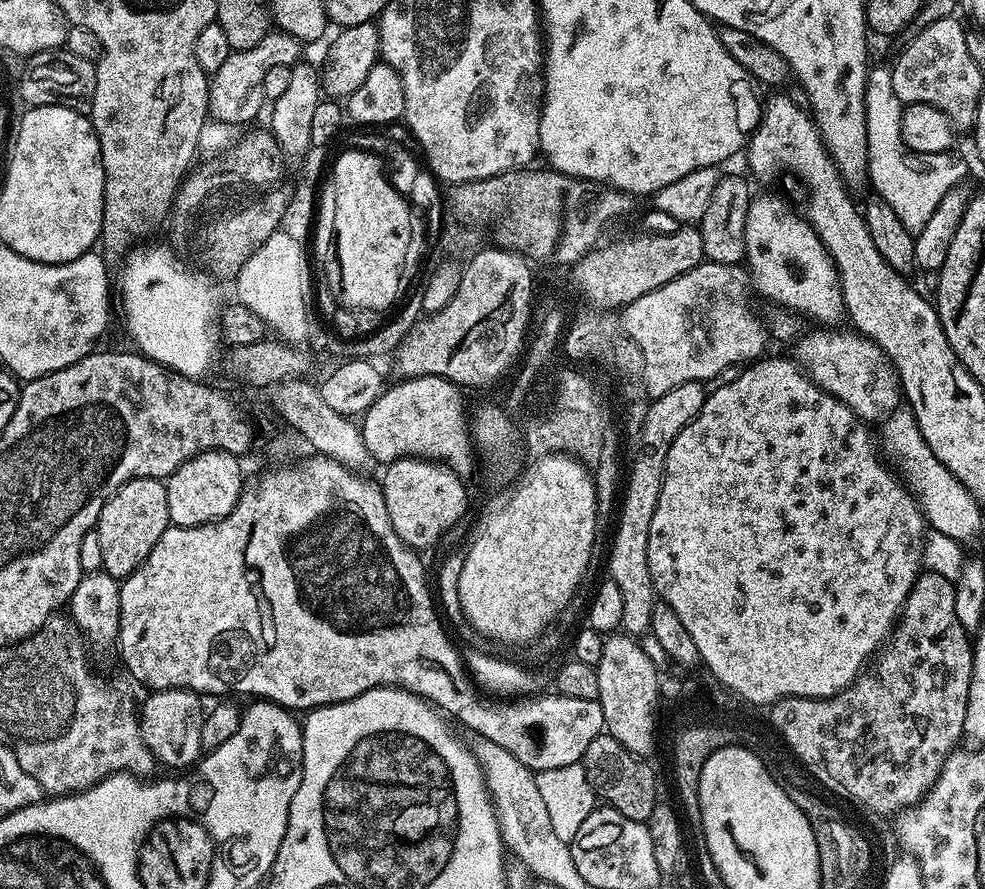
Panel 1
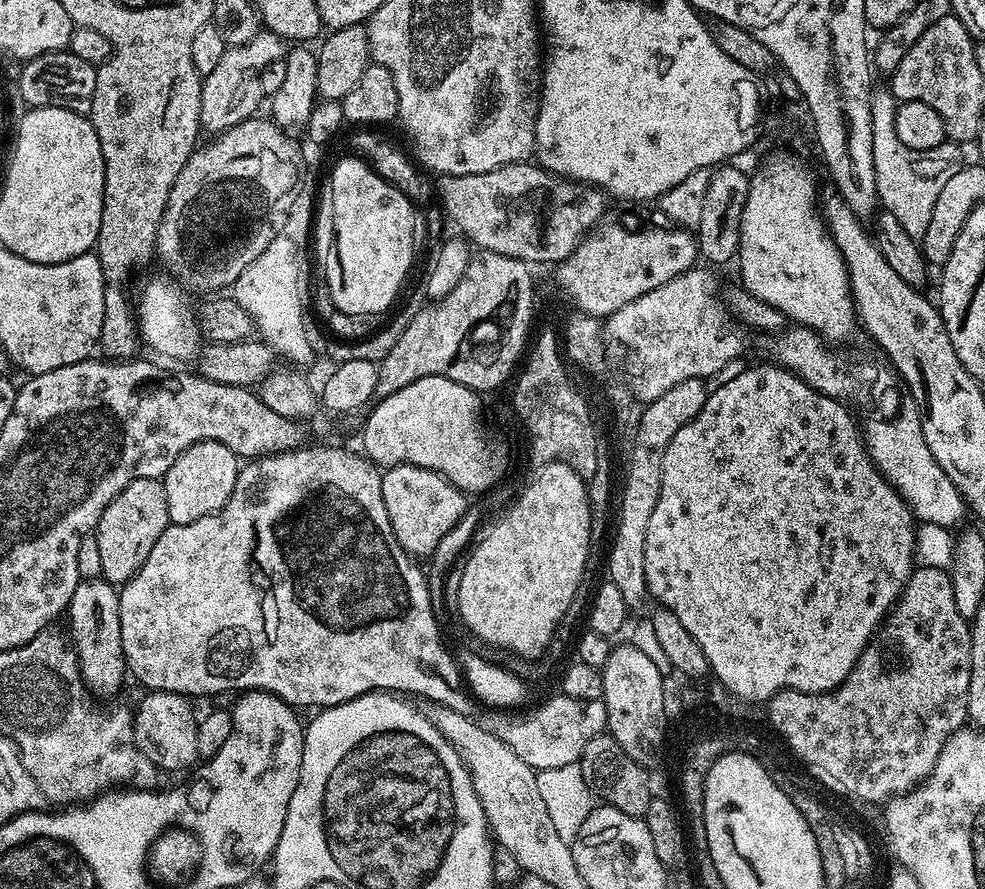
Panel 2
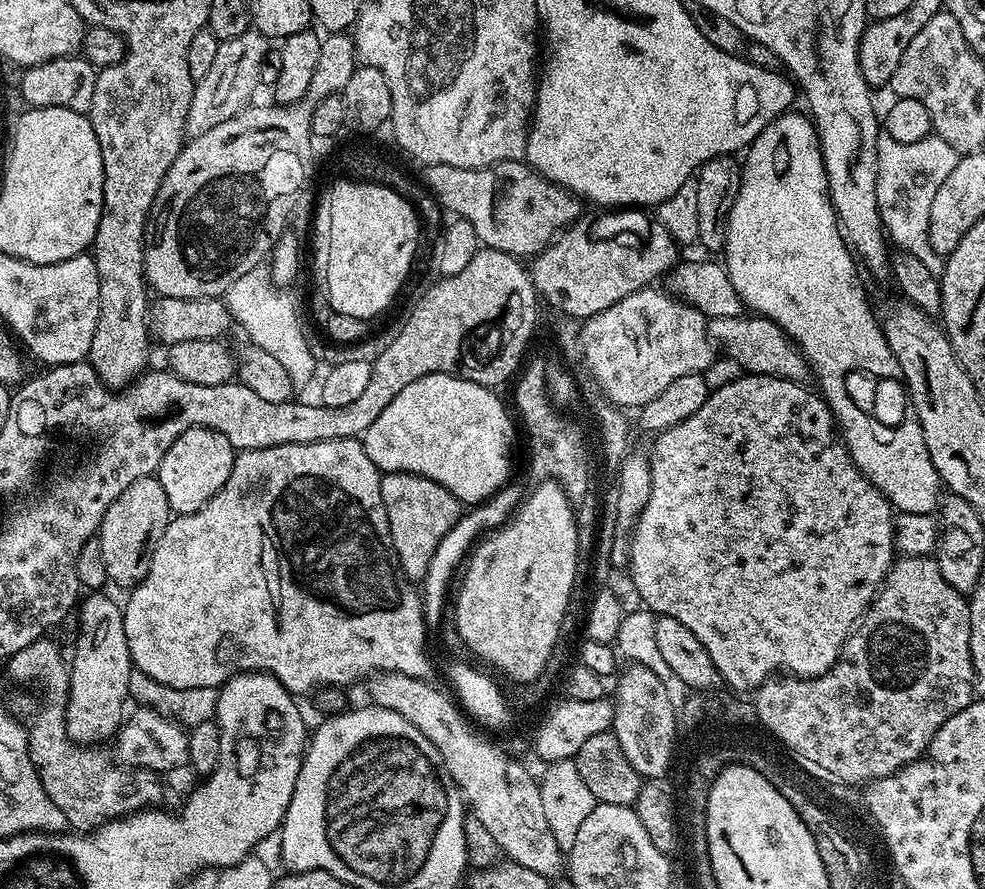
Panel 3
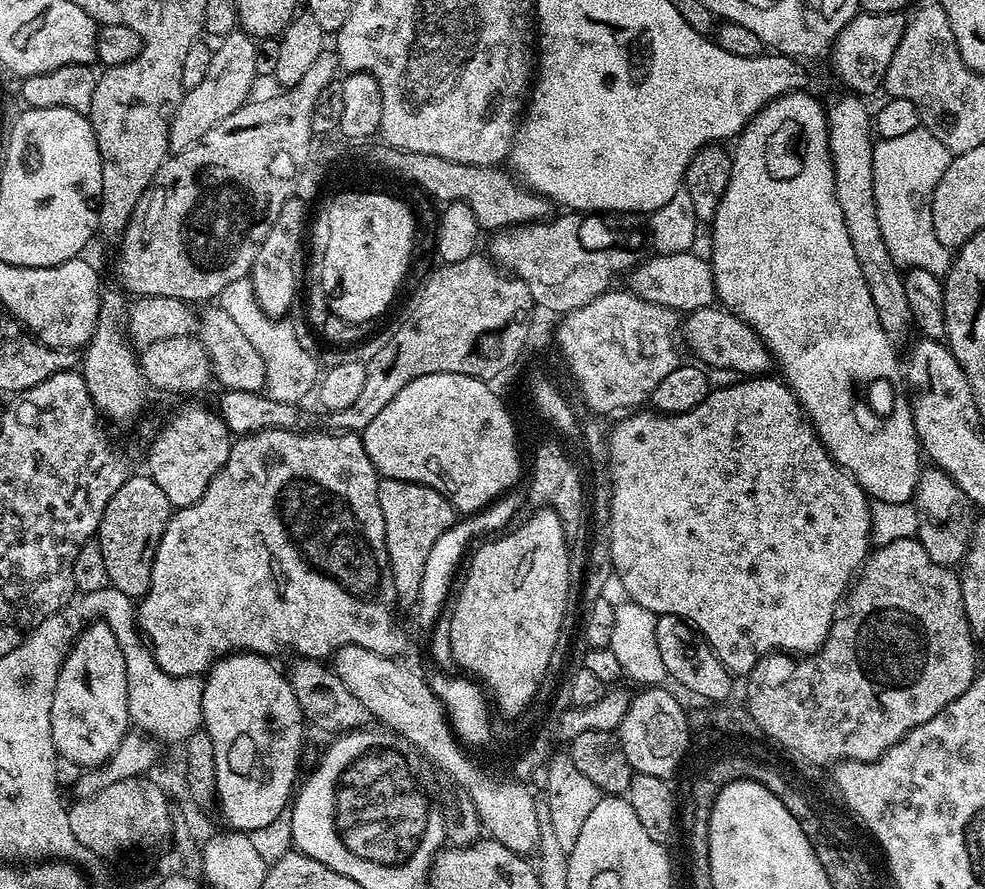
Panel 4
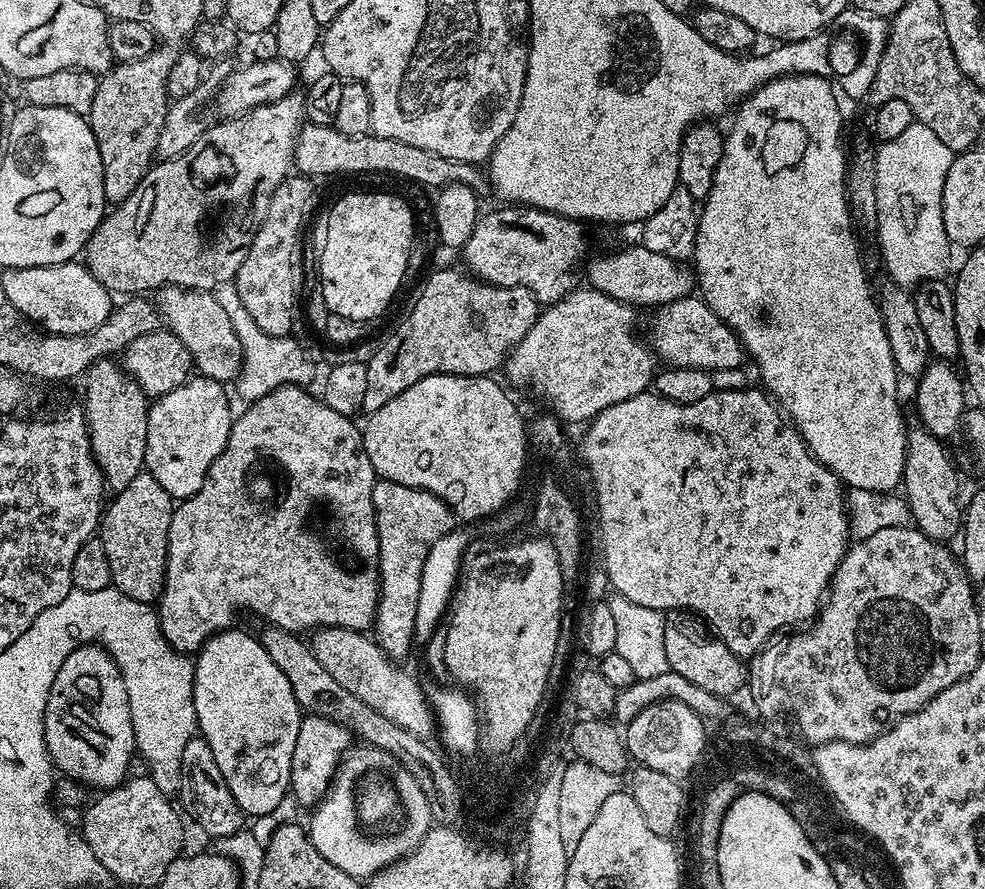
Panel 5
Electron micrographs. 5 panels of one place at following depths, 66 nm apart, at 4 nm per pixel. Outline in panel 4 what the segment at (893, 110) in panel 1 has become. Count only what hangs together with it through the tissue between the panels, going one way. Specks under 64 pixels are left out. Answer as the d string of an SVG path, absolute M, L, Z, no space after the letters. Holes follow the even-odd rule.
M921 126L910 130L910 134L902 134L902 138L877 139L872 145L872 157L872 189L886 250L905 269L930 270L930 274L943 277L952 268L954 252L942 246L934 234L932 195L942 174L946 174L950 159L946 146Z

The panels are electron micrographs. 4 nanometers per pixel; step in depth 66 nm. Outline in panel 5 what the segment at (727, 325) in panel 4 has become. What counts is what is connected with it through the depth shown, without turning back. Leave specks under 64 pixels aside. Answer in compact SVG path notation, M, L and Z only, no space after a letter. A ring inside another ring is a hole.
M691 294L669 304L661 304L654 314L650 347L661 361L668 360L664 362L671 367L717 370L736 368L746 360L744 345L736 336L736 331L726 326L726 322L722 322L722 318L718 318L699 295Z

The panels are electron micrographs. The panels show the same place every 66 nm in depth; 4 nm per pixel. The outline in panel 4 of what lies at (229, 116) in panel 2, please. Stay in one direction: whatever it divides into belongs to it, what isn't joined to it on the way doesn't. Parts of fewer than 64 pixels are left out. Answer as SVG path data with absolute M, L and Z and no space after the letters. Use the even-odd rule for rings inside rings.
M231 34L223 37L215 45L210 58L210 70L206 70L206 78L198 82L198 86L187 89L180 103L181 110L177 112L168 131L168 151L175 154L194 146L222 118L226 118L251 97L251 90L256 82L256 65L260 57L256 50L257 41L247 34ZM240 35L240 36L238 36ZM220 44L220 45L219 45ZM187 108L196 108L196 112L187 112Z

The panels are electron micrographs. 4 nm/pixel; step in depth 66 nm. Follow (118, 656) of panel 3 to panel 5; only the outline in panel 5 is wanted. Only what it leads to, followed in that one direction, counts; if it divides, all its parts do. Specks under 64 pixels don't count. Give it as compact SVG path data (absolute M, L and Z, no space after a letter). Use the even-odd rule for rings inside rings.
M93 642L90 644L81 644L68 657L66 662L62 662L62 666L58 670L58 674L54 678L54 686L50 686L50 694L46 702L46 710L44 711L44 741L48 747L48 757L51 758L53 765L57 769L64 771L63 775L69 780L77 780L89 789L100 788L96 790L109 790L119 784L124 783L129 775L128 767L132 764L132 756L136 752L136 739L134 738L134 726L132 725L132 715L130 714L130 702L126 694L126 686L122 682L122 674L120 668L114 661L112 655L100 647L99 644Z

